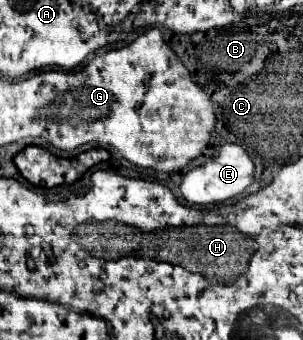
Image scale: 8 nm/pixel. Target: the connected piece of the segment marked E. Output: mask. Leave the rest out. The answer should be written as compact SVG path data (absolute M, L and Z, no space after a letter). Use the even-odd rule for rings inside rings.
M226 143L218 149L216 157L208 159L200 167L194 167L182 177L180 191L182 191L182 197L192 205L210 205L210 203L220 203L244 193L244 189L252 181L254 181L254 163L248 157L248 153L240 145Z

